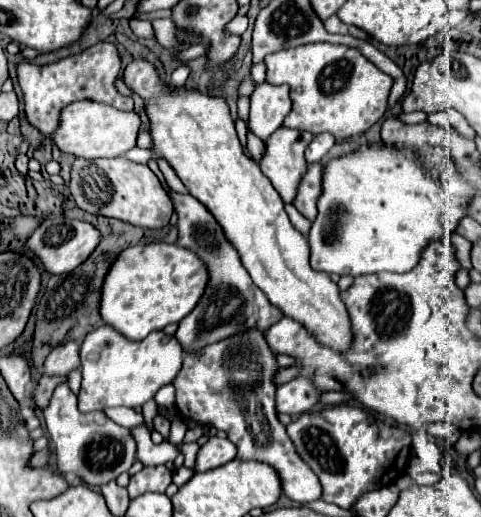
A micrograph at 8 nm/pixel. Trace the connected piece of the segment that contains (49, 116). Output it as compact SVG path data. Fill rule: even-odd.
M105 41L77 55L71 55L71 57L65 57L61 61L41 65L41 67L21 61L17 65L17 79L23 91L23 99L25 99L25 117L35 129L39 129L45 135L51 135L55 133L59 125L61 109L81 99L91 99L91 101L99 101L105 105L113 105L117 109L131 111L133 97L121 95L115 87L115 79L119 75L121 75L121 57L117 53L117 47Z

